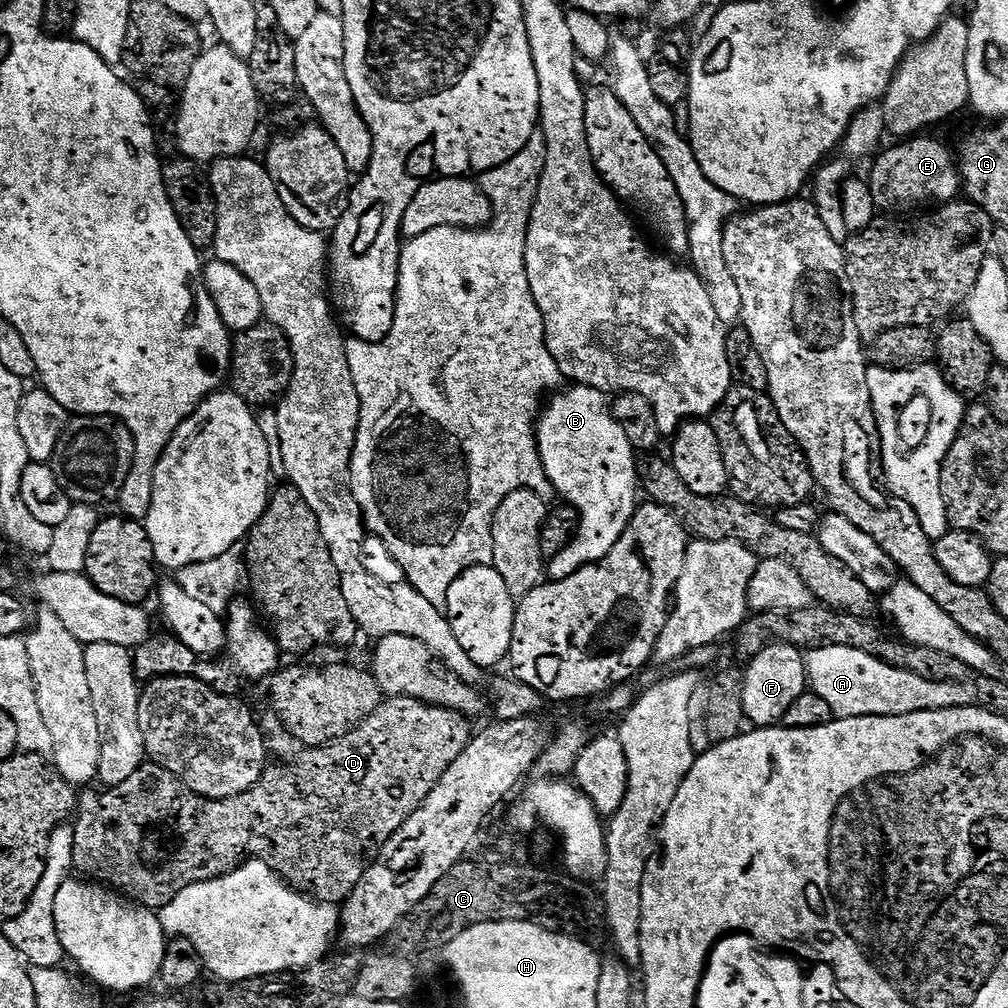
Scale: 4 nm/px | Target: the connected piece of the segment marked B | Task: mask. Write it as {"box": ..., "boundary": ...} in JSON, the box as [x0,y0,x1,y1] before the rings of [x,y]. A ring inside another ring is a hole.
{"box":[536,387,640,581],"boundary":[[[568,387],[572,388],[557,391],[547,401],[537,419],[536,443],[544,473],[553,491],[579,513],[574,538],[547,561],[549,581],[570,578],[585,564],[608,556],[632,521],[640,500],[636,451],[612,416],[609,397],[596,388]]]}

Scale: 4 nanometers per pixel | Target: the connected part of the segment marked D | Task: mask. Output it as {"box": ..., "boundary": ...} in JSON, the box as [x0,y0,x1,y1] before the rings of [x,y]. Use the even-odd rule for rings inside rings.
{"box":[73,696,474,910],"boundary":[[[389,696],[380,703],[378,710],[374,710],[374,714],[370,714],[370,718],[363,720],[352,732],[348,732],[334,742],[323,744],[320,748],[307,749],[303,753],[305,756],[293,768],[265,767],[262,778],[254,786],[250,786],[250,790],[225,800],[211,800],[194,794],[194,790],[186,787],[177,776],[170,774],[170,770],[166,770],[161,764],[144,762],[141,768],[134,769],[117,788],[108,788],[105,792],[84,790],[79,793],[78,811],[74,816],[73,869],[81,877],[99,882],[143,907],[159,910],[166,907],[179,892],[186,890],[192,884],[213,880],[239,868],[247,854],[249,857],[266,862],[283,878],[285,884],[292,885],[296,891],[311,896],[313,900],[319,900],[321,904],[339,905],[348,899],[354,886],[358,886],[362,874],[368,869],[369,864],[378,858],[382,846],[390,842],[390,838],[402,826],[402,822],[406,822],[406,818],[410,818],[410,814],[414,814],[414,810],[418,810],[422,802],[426,802],[426,794],[430,794],[430,790],[438,786],[438,778],[442,778],[442,774],[450,770],[454,758],[458,758],[462,750],[466,750],[474,735],[474,728],[468,724],[471,724],[469,717],[462,715],[461,712],[439,708],[414,698]]]}

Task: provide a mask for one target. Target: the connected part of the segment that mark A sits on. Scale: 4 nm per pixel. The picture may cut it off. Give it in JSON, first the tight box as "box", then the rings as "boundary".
{"box":[806,646,970,720],"boundary":[[[846,646],[813,648],[807,653],[806,663],[811,691],[816,692],[818,698],[824,699],[830,705],[833,717],[841,720],[963,708],[970,700],[967,683],[930,682],[926,678],[918,678],[918,674],[886,666],[886,662],[870,658],[870,654],[862,654],[862,650],[850,650]]]}

